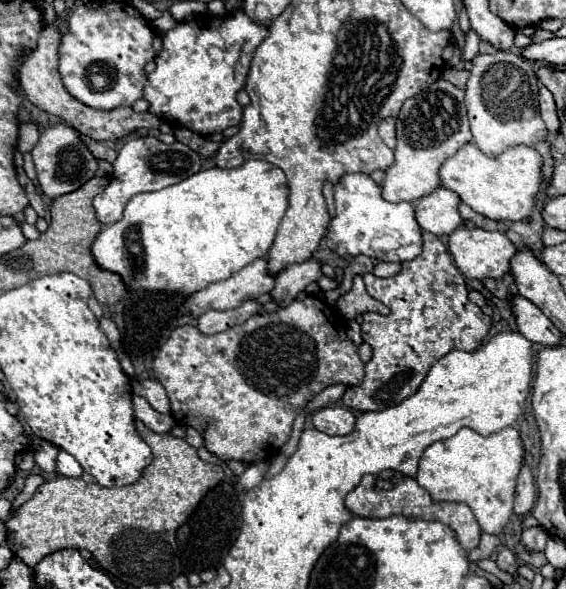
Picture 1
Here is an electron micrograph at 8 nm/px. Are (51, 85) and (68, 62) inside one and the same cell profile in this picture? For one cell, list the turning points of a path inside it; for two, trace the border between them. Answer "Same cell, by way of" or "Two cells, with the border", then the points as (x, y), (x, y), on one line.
Two cells, with the border (62, 35), (58, 48), (58, 72), (63, 82), (63, 87), (77, 101), (84, 103), (87, 107), (101, 110)

